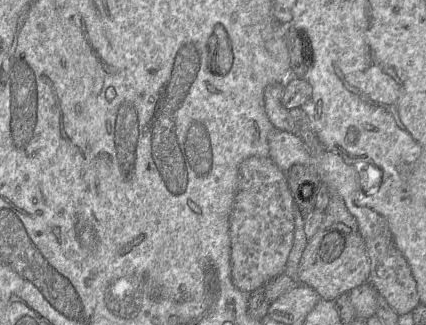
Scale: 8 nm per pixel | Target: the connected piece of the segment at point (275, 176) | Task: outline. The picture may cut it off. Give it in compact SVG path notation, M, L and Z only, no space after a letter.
M252 156L240 164L229 223L231 279L237 289L251 293L284 273L294 238L293 197L285 172L269 157Z

